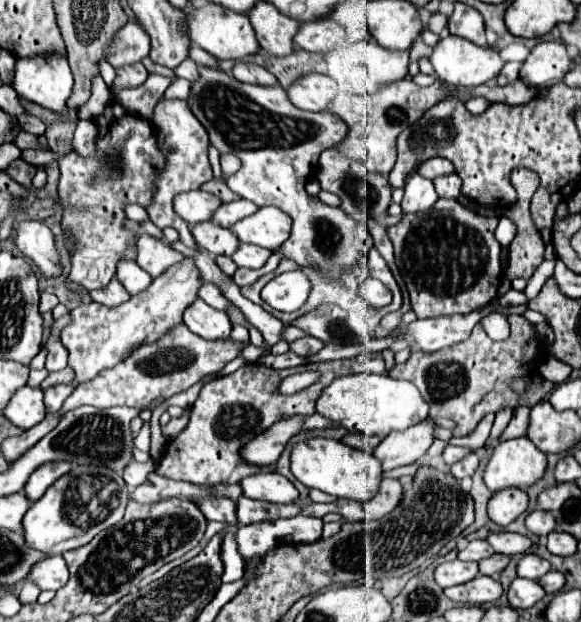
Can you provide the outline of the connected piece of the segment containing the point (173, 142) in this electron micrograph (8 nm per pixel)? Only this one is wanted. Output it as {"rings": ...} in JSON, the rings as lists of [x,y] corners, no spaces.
{"rings":[[[167,100],[167,102],[157,104],[153,124],[157,128],[157,142],[159,142],[159,148],[161,148],[163,156],[165,156],[165,166],[155,178],[155,192],[153,192],[151,204],[147,206],[147,214],[157,228],[163,230],[163,228],[171,226],[179,232],[181,242],[185,246],[197,248],[197,244],[193,242],[193,236],[189,232],[189,224],[173,212],[171,202],[173,202],[175,194],[187,192],[187,190],[197,190],[203,182],[213,178],[213,172],[211,172],[211,166],[209,166],[209,160],[207,160],[207,146],[209,146],[207,130],[187,110],[185,100]]]}

